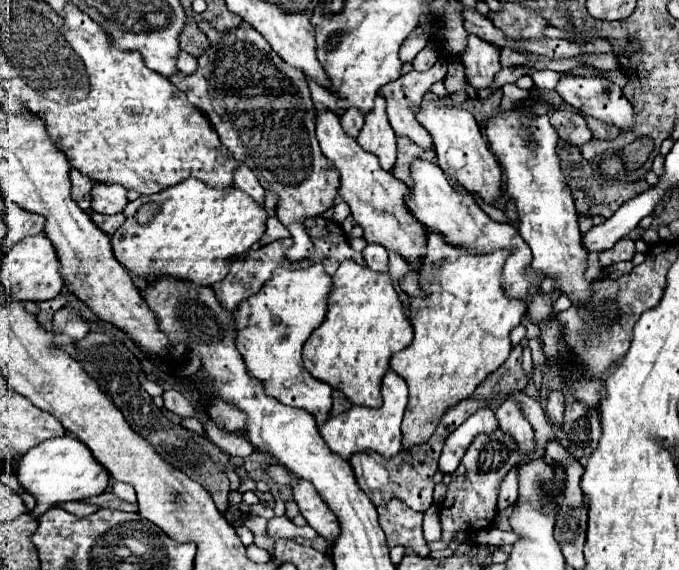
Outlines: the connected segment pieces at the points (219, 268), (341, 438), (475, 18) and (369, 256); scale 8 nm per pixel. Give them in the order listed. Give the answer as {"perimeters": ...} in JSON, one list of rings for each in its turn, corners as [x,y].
{"perimeters":[[[[184,179],[180,185],[170,185],[154,195],[140,195],[136,201],[130,201],[124,209],[124,225],[110,237],[116,259],[134,275],[150,279],[152,275],[168,273],[178,279],[190,279],[198,285],[212,285],[222,281],[228,273],[228,257],[246,253],[266,231],[266,219],[270,217],[268,209],[248,197],[242,189],[230,185],[226,189],[210,187],[200,179]]],[[[388,371],[382,381],[384,405],[380,409],[354,405],[340,415],[332,415],[330,421],[326,421],[320,427],[320,435],[324,437],[324,441],[332,449],[332,453],[340,455],[342,459],[350,459],[350,455],[358,453],[358,451],[374,451],[382,457],[394,457],[402,451],[400,423],[402,423],[404,409],[408,404],[408,395],[406,381],[400,375],[396,375],[394,371]]],[[[464,7],[464,27],[468,33],[488,41],[488,43],[494,43],[498,47],[508,47],[508,41],[504,39],[504,33],[500,33],[500,29],[496,29],[490,19],[486,19],[484,15],[480,15],[476,9],[468,9]]],[[[366,243],[362,255],[366,259],[366,265],[372,271],[386,271],[386,267],[388,267],[388,253],[386,253],[386,249],[382,245]]]]}

